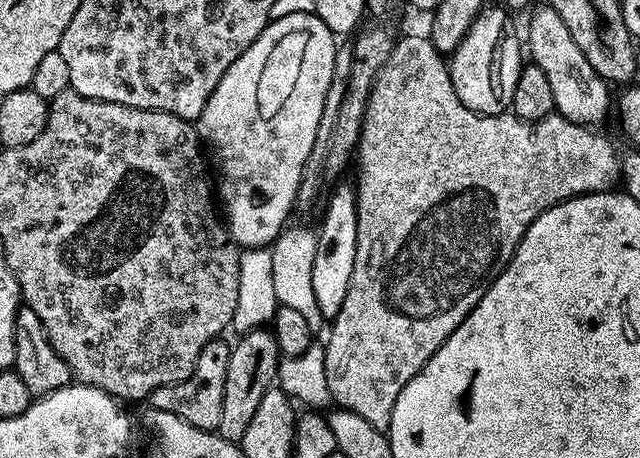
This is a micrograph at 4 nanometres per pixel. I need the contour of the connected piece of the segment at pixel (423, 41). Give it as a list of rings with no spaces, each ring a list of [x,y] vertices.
[[[411,33],[408,37],[400,36],[396,40],[393,51],[389,55],[389,59],[385,63],[385,67],[381,67],[381,71],[377,75],[377,79],[373,83],[373,91],[367,100],[365,113],[363,115],[363,126],[361,127],[361,135],[359,136],[359,147],[357,150],[357,165],[359,161],[359,178],[354,178],[355,194],[357,195],[357,260],[353,263],[353,276],[349,278],[349,291],[345,294],[345,303],[341,306],[341,311],[337,311],[334,321],[330,322],[329,329],[331,334],[325,340],[325,379],[329,383],[329,391],[331,392],[330,400],[334,402],[338,408],[348,409],[357,415],[361,415],[361,419],[365,419],[369,423],[373,423],[373,427],[387,431],[391,427],[391,416],[393,409],[397,403],[397,395],[401,395],[401,391],[414,379],[420,371],[427,366],[429,359],[433,359],[433,355],[445,343],[445,339],[449,339],[449,335],[453,335],[453,331],[457,331],[457,327],[461,327],[461,323],[473,311],[473,307],[477,307],[477,303],[485,295],[485,291],[489,291],[489,287],[501,275],[503,268],[511,261],[511,257],[515,253],[515,248],[521,243],[521,239],[525,235],[525,231],[530,227],[536,219],[545,211],[549,211],[553,206],[559,205],[562,201],[568,201],[570,197],[582,197],[584,193],[605,193],[612,188],[611,185],[620,180],[621,177],[621,157],[617,152],[615,154],[615,145],[607,137],[602,137],[601,134],[595,133],[594,128],[586,125],[578,125],[569,119],[552,115],[541,119],[540,121],[523,121],[515,116],[514,113],[508,111],[506,113],[474,113],[469,107],[465,107],[465,103],[461,103],[461,99],[457,99],[457,91],[453,87],[453,79],[448,62],[445,60],[444,54],[437,51],[437,47],[431,41],[430,36],[419,33]]]

